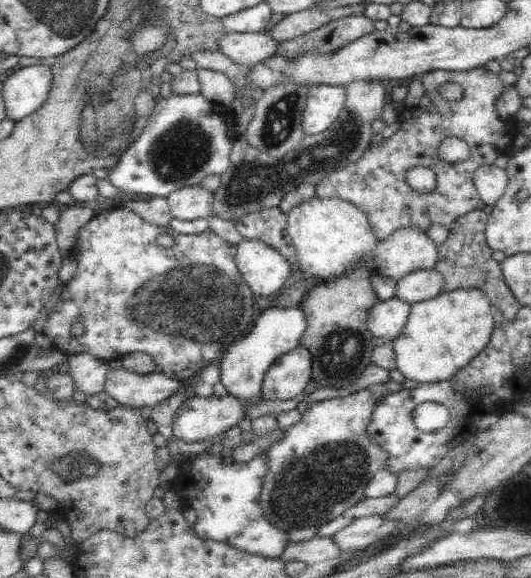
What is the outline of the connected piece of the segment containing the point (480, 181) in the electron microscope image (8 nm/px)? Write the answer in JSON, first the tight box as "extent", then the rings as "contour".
{"extent":[473,164,508,207],"contour":[[[491,164],[478,167],[473,179],[481,201],[493,207],[507,187],[508,175],[505,168]]]}

